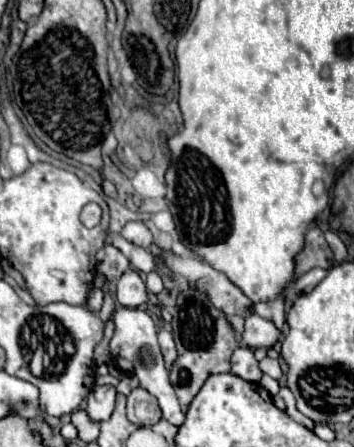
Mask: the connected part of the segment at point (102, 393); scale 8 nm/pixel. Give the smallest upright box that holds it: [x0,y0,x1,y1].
[87,385,117,423]

